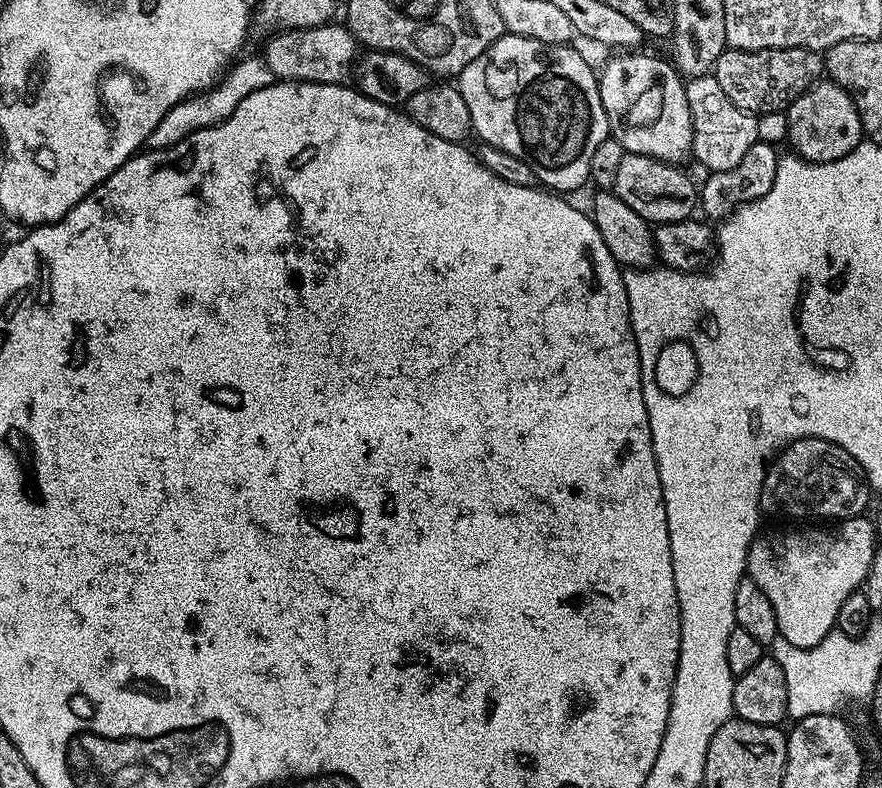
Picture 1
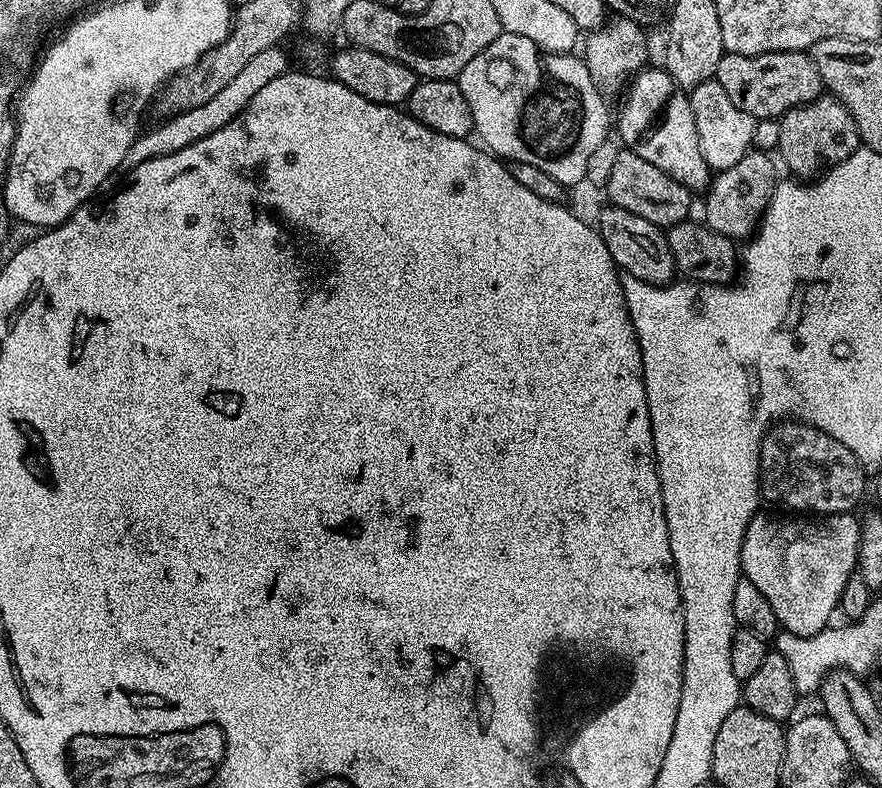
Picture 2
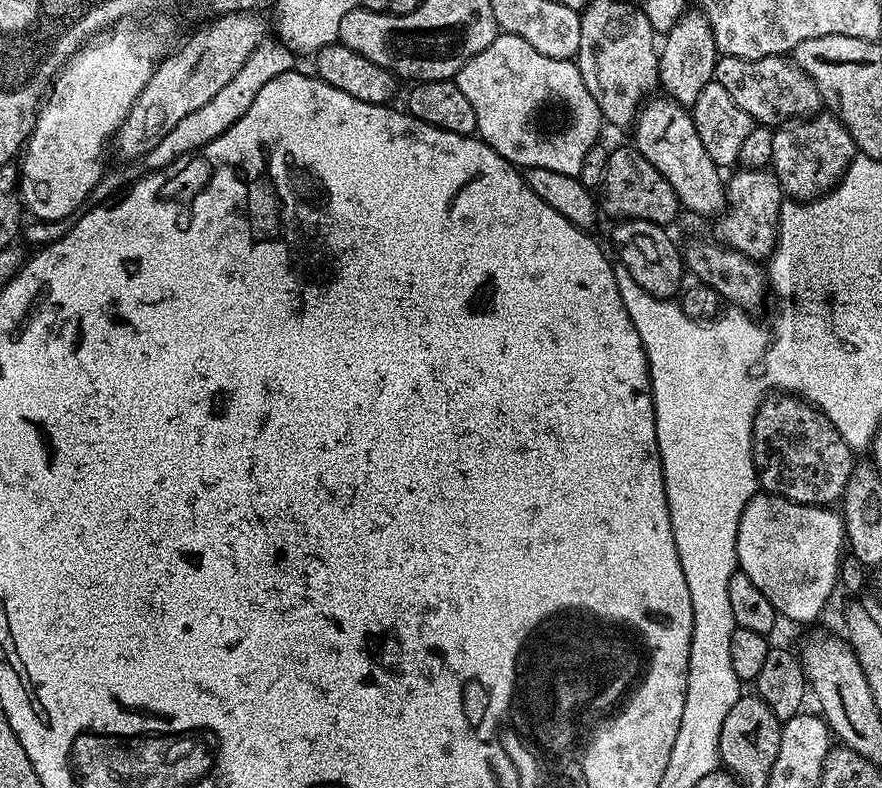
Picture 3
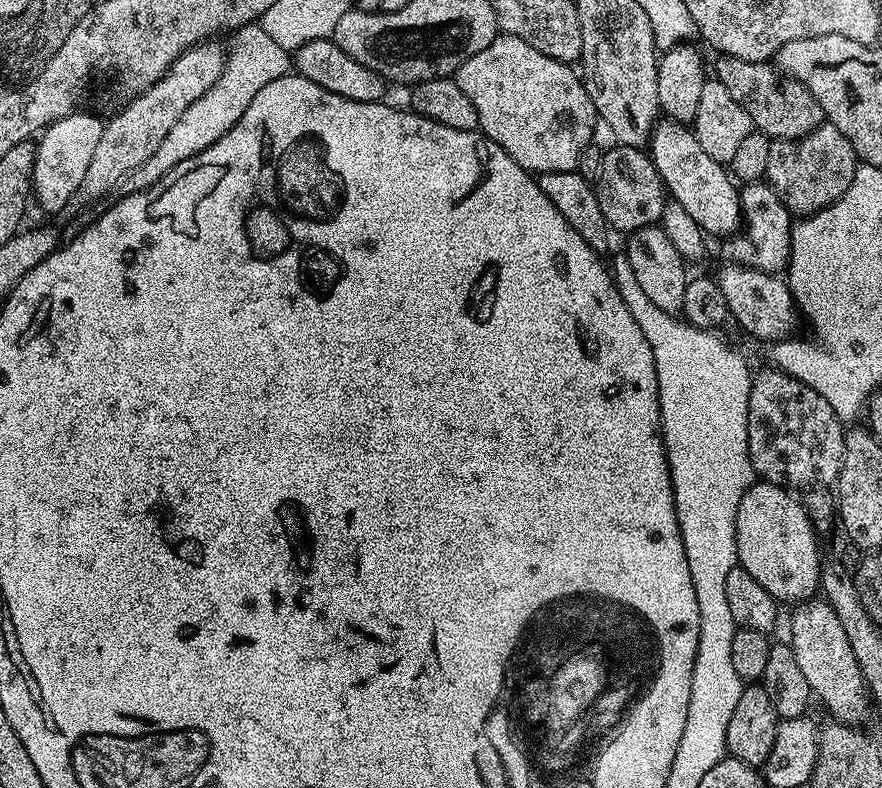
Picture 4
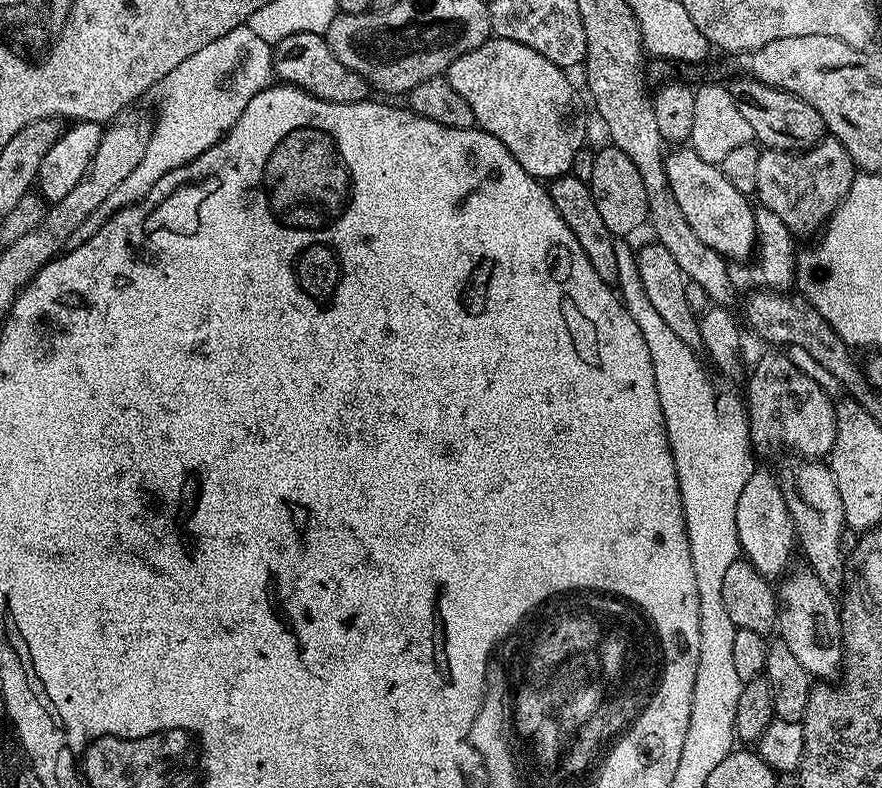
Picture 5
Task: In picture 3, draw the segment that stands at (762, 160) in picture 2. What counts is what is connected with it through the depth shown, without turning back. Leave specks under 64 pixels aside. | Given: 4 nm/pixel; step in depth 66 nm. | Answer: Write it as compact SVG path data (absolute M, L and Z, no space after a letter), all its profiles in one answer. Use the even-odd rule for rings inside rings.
M741 167L726 180L724 210L715 217L715 239L757 262L767 261L776 248L780 231L780 208L786 199L776 173L768 168Z

